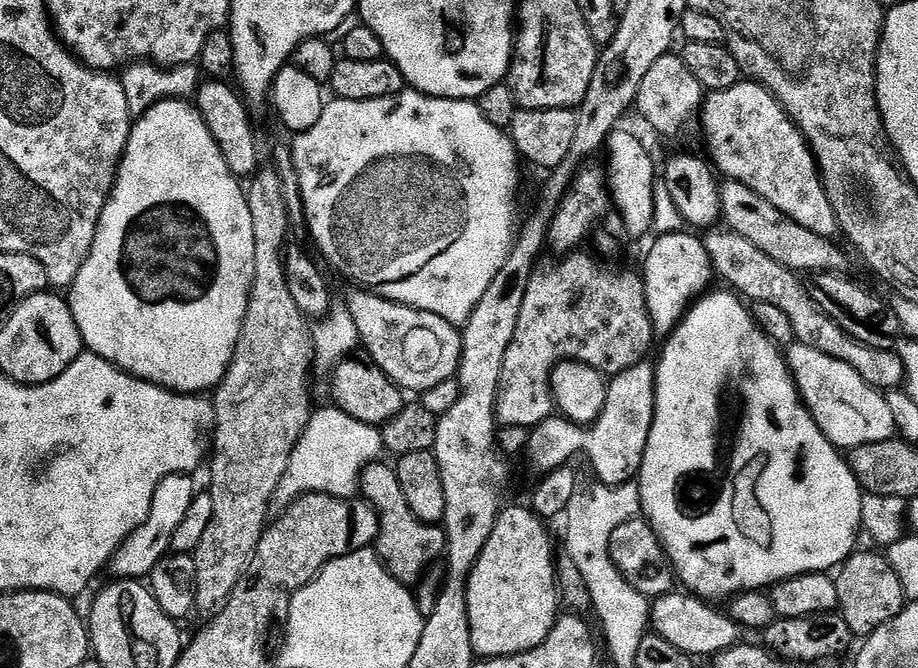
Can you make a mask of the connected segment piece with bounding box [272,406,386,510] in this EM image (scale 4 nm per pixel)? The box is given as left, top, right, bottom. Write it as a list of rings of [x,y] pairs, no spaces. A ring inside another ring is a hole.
[[[335,406],[317,407],[297,438],[286,472],[282,474],[282,482],[272,494],[272,504],[283,510],[289,508],[298,497],[311,492],[355,497],[364,467],[377,463],[383,457],[380,455],[385,455],[385,452],[384,439],[380,436],[377,425],[358,422],[358,418],[350,418],[350,414]]]

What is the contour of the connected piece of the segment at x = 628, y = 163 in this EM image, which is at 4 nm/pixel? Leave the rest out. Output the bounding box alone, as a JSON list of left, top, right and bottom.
[606,130,658,236]

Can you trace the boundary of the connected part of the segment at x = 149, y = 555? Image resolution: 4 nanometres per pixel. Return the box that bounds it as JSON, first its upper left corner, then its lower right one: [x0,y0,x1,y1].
[108,473,196,578]

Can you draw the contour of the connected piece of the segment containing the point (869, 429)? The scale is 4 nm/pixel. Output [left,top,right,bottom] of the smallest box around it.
[785,343,897,450]

